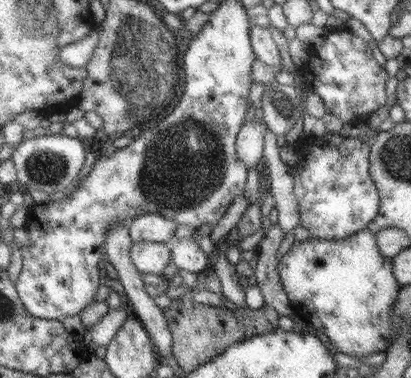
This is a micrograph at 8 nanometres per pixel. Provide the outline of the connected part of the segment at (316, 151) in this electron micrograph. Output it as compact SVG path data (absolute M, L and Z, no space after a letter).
M327 132L321 137L305 136L304 141L294 144L299 161L295 168L294 193L301 209L301 224L310 232L310 236L320 239L344 239L356 232L367 228L373 222L380 209L380 194L370 173L369 153L371 142L359 137L346 137L344 135Z

